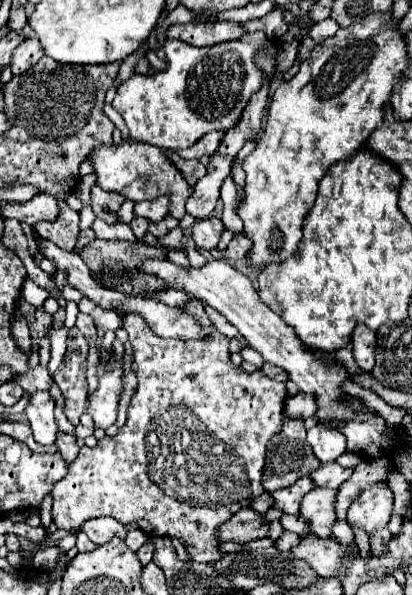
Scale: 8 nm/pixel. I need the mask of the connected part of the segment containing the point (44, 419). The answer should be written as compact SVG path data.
M33 392L31 404L25 410L27 420L31 424L35 442L39 444L55 444L57 438L57 422L55 422L55 400L49 396L49 392Z

